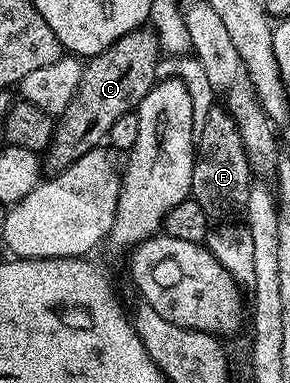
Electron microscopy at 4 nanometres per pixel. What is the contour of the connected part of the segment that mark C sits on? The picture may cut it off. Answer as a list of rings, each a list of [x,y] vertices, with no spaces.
[[[153,29],[130,31],[120,37],[106,51],[89,56],[82,68],[80,85],[68,101],[68,109],[57,116],[54,136],[44,152],[44,167],[50,175],[68,169],[84,153],[107,142],[112,124],[120,117],[131,114],[148,92],[153,89],[158,75],[158,35]]]

